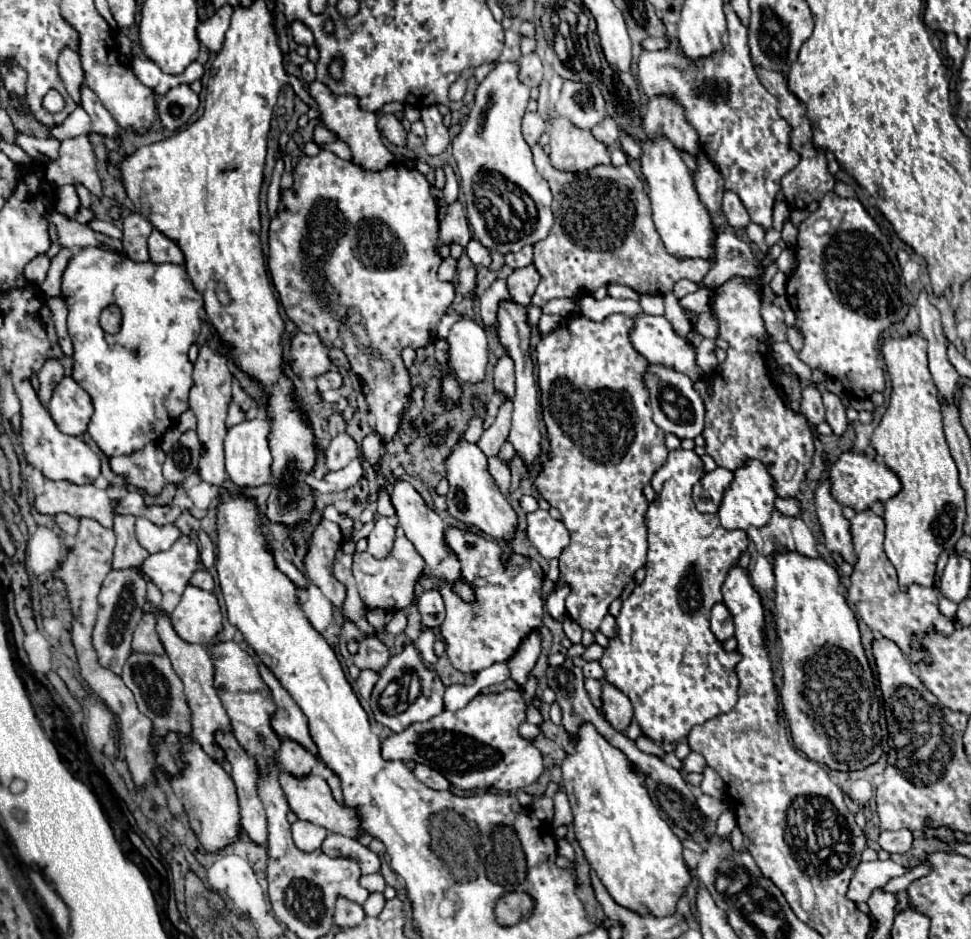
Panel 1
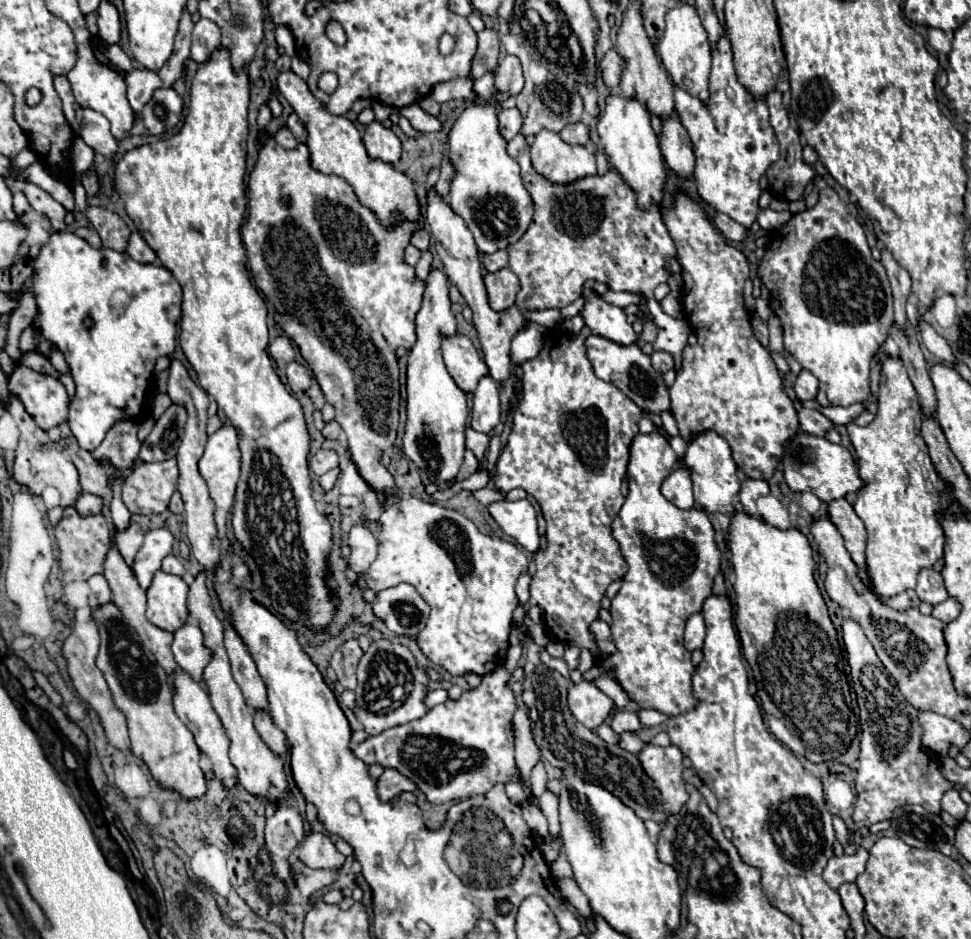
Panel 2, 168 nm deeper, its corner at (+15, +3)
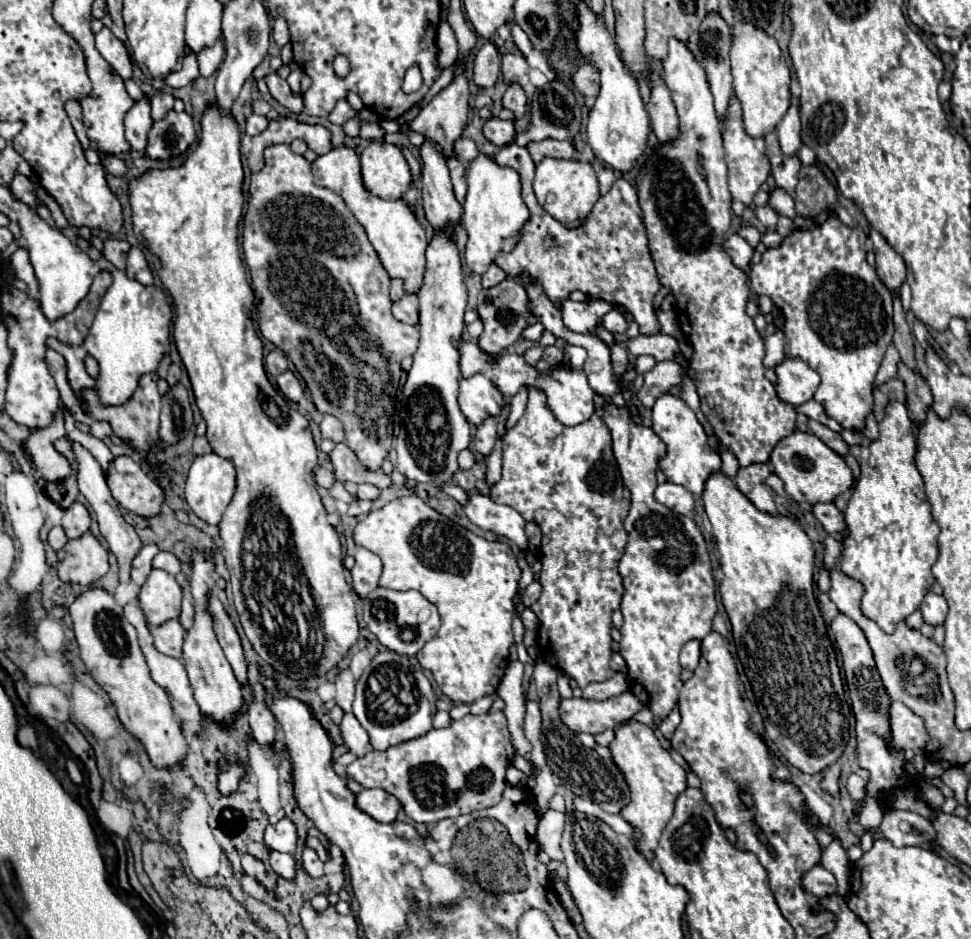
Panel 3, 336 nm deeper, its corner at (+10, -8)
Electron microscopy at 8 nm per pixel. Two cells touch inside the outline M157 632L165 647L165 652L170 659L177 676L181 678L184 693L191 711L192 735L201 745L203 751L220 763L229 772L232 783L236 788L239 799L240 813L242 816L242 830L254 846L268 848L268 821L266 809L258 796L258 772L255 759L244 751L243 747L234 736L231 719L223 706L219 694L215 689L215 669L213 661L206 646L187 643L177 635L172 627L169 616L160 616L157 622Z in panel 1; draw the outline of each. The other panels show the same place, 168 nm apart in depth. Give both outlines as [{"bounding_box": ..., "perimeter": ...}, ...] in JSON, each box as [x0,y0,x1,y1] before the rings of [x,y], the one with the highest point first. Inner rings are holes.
[{"bounding_box":[157,616,232,766],"perimeter":[[[160,616],[157,622],[157,632],[165,647],[165,652],[170,659],[177,676],[181,678],[184,686],[184,693],[191,711],[192,735],[196,742],[201,745],[203,751],[213,758],[216,763],[226,766],[227,752],[219,744],[216,738],[219,733],[232,733],[231,719],[223,706],[219,694],[215,689],[215,669],[213,661],[206,646],[187,643],[177,635],[172,627],[169,616]]]},{"bounding_box":[216,733,268,849],"perimeter":[[[219,733],[216,738],[223,749],[227,752],[226,771],[229,772],[232,783],[236,788],[236,793],[239,799],[240,813],[242,816],[242,830],[251,840],[254,846],[264,849],[268,848],[268,821],[266,809],[258,796],[257,778],[258,772],[255,765],[255,759],[244,751],[232,733]]]}]

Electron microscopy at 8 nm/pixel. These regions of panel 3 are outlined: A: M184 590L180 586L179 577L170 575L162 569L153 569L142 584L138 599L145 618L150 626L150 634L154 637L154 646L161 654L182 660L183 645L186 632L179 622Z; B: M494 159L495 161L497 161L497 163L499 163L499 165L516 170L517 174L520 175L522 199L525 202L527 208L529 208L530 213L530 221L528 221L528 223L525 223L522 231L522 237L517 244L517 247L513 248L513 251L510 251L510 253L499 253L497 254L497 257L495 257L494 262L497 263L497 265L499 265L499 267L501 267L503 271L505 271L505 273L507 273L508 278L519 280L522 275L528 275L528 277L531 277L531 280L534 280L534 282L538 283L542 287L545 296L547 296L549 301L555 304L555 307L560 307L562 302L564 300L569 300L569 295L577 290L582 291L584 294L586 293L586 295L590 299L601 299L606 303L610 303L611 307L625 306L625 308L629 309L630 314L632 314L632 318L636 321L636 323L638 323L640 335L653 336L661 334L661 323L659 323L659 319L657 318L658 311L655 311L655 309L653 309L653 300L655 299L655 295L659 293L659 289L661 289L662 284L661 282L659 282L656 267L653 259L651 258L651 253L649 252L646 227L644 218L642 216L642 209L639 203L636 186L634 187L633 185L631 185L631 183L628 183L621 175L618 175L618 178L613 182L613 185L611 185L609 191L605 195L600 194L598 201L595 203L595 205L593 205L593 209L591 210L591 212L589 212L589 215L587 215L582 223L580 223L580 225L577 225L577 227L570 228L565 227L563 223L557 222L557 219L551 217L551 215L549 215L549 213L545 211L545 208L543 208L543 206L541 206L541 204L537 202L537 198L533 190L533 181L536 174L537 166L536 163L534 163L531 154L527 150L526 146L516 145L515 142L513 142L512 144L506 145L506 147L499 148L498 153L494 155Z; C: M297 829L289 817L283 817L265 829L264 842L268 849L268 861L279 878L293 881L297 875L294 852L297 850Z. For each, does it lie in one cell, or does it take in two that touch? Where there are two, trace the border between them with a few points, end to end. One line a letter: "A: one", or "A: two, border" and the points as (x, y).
A: two, border (177, 620), (175, 618), (167, 619), (163, 623), (150, 626)
B: one
C: two, border (268, 850), (289, 852), (293, 855)

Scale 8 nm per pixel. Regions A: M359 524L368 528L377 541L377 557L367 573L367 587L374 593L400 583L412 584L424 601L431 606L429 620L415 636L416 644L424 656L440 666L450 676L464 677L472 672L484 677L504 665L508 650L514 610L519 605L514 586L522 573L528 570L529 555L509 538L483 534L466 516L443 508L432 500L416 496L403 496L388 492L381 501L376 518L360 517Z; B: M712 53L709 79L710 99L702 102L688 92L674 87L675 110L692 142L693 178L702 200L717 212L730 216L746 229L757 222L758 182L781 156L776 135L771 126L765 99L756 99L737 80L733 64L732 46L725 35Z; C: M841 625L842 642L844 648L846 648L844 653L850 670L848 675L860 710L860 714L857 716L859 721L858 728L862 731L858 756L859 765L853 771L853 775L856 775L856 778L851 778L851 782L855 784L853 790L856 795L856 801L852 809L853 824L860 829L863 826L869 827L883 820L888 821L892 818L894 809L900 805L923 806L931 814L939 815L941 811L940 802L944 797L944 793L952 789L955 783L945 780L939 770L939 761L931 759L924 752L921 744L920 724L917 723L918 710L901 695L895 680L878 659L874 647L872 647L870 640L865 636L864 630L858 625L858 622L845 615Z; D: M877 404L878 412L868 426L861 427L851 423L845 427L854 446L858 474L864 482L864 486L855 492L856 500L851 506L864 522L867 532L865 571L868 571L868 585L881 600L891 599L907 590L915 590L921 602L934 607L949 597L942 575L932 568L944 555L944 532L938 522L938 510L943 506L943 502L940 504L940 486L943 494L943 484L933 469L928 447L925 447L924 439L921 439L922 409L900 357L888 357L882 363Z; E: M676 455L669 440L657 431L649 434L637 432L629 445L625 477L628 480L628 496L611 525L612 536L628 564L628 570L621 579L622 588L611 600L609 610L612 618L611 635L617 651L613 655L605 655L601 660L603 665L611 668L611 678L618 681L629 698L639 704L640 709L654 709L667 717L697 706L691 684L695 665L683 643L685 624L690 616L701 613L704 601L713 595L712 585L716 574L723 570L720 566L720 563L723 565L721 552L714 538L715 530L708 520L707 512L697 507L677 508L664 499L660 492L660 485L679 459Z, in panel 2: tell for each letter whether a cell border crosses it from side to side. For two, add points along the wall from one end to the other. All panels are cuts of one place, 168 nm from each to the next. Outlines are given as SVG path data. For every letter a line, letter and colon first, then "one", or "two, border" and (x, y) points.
A: one
B: one
C: one
D: two, border (931, 567), (925, 567), (916, 576), (915, 589)
E: one

